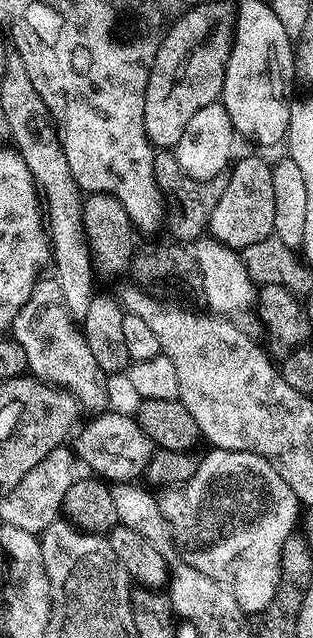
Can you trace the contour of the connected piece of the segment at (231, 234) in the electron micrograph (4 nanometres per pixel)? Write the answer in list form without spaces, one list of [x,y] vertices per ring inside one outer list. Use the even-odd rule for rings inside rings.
[[[256,155],[237,158],[229,170],[224,193],[212,211],[209,236],[219,244],[241,251],[268,239],[274,232],[276,203],[273,196],[272,165]]]

